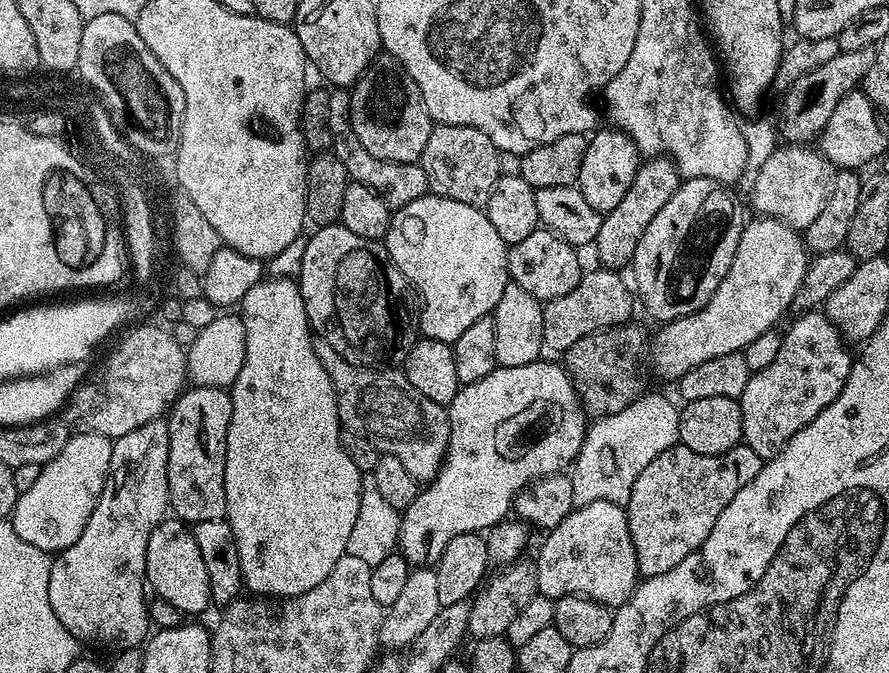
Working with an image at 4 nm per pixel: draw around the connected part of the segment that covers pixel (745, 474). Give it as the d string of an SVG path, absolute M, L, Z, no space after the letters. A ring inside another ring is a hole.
M679 442L670 450L662 450L662 454L638 474L626 505L641 577L666 574L666 570L674 570L682 558L700 549L702 542L710 538L718 514L730 506L730 498L753 480L763 465L760 456L743 442L720 456L694 454L694 450Z

